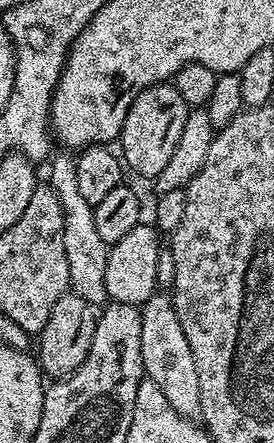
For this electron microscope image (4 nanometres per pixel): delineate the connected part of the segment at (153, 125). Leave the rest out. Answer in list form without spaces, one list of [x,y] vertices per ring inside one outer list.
[[[172,84],[148,86],[138,92],[127,112],[127,120],[123,120],[119,139],[119,154],[124,165],[128,169],[130,166],[141,178],[156,180],[175,153],[175,144],[179,144],[179,136],[183,136],[183,124],[187,124],[190,109]]]

